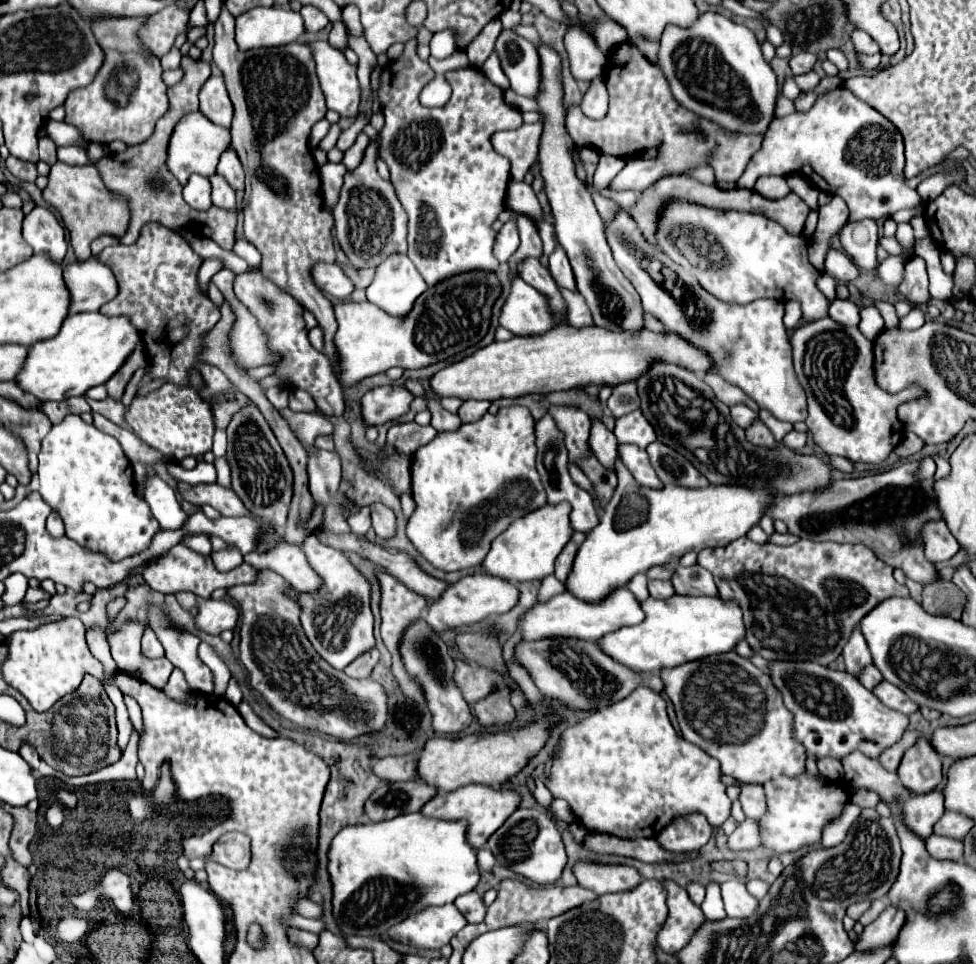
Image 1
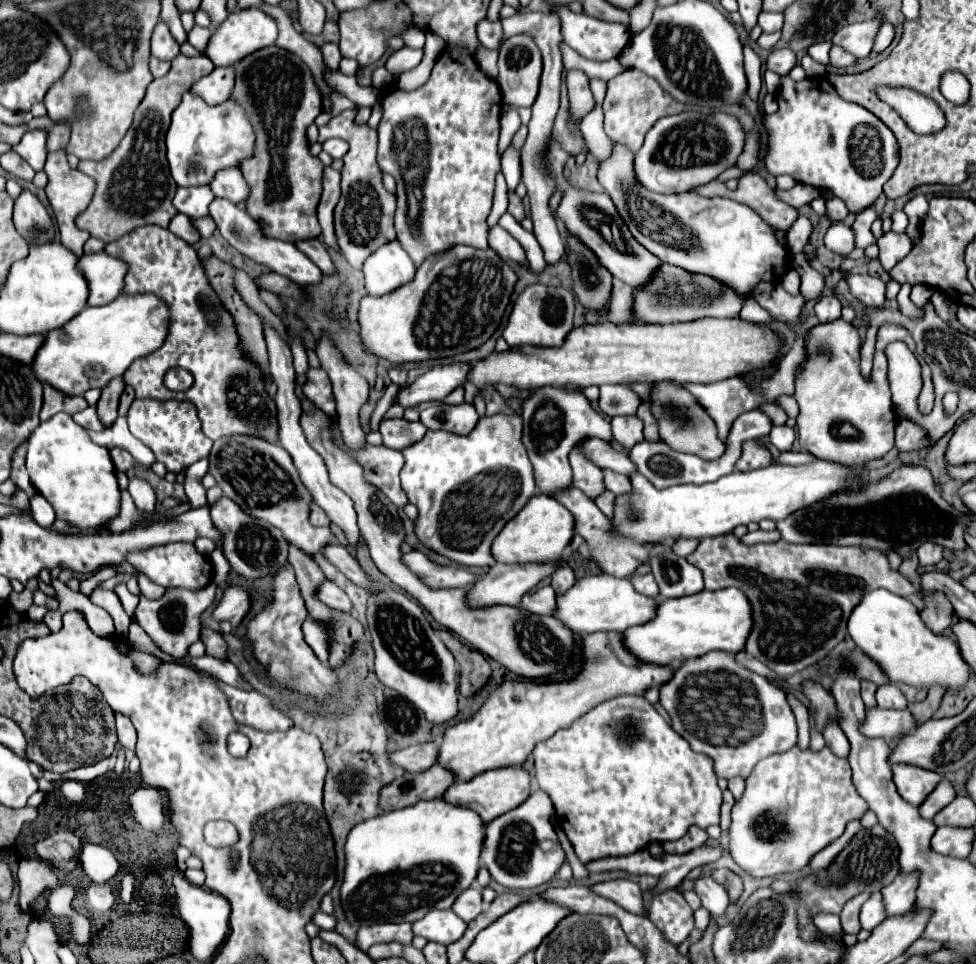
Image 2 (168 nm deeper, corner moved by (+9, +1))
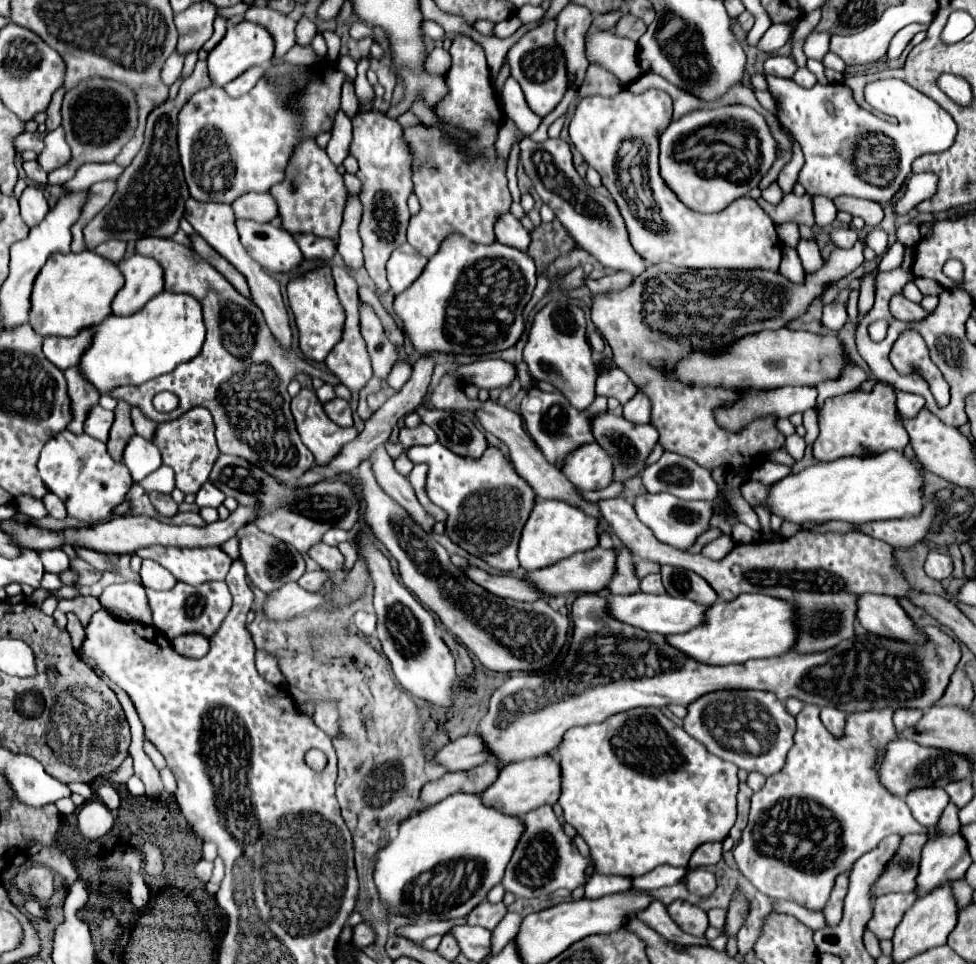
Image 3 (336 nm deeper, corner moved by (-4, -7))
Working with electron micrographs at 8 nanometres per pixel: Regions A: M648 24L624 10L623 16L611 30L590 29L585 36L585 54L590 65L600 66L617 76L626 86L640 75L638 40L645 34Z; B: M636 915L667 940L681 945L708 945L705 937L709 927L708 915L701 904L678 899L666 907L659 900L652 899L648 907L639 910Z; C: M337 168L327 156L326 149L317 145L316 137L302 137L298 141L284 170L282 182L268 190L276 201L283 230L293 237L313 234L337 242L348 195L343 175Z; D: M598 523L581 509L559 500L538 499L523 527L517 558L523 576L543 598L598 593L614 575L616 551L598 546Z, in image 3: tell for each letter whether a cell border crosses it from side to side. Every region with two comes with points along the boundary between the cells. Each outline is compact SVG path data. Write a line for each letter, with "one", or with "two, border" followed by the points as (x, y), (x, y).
A: two, border (611, 31), (624, 37), (637, 42)
B: two, border (667, 907), (666, 912), (668, 916), (680, 929), (697, 938), (704, 937)
C: one
D: two, border (597, 545), (588, 550), (573, 553), (550, 565), (523, 572)

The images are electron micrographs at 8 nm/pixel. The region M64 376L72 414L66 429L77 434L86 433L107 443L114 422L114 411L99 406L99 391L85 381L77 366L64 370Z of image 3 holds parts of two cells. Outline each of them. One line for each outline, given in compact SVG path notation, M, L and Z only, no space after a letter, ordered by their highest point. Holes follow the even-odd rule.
M77 366L64 370L67 393L70 398L71 421L66 429L77 434L84 433L85 419L93 406L99 403L100 393L81 376Z
M99 403L93 406L85 419L84 433L107 443L109 431L114 422L114 411L103 409Z

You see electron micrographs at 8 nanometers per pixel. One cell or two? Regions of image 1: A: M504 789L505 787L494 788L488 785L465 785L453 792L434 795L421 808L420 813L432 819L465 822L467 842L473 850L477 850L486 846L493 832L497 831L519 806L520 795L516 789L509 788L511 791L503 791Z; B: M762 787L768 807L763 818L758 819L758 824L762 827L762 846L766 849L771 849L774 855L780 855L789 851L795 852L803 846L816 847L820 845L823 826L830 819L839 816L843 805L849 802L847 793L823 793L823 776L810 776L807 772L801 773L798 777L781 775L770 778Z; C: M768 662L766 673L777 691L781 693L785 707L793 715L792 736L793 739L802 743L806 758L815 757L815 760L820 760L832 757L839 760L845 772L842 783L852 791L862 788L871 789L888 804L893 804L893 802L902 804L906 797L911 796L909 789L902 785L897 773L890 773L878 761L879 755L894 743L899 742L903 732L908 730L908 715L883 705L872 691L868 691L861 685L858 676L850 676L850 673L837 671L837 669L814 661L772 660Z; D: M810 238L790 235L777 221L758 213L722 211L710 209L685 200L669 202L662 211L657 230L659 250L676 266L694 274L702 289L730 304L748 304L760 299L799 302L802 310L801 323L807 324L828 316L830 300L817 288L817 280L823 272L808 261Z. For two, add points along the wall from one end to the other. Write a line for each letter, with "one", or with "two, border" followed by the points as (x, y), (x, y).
A: one
B: one
C: two, border (877, 759), (855, 750), (847, 754), (840, 761)
D: one

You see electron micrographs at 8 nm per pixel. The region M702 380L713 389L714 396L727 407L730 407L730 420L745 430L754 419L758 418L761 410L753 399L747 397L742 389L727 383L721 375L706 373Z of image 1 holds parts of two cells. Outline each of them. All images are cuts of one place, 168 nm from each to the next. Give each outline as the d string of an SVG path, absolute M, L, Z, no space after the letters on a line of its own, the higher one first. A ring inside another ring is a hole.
M707 372L702 377L702 380L704 380L705 383L711 387L711 389L713 389L715 398L720 402L723 402L725 405L727 405L727 407L731 408L731 405L743 403L755 413L759 413L761 410L759 405L757 405L753 399L747 397L747 395L743 393L742 389L731 385L731 383L727 383L727 381L725 381L721 375L710 374Z
M743 403L731 405L730 409L730 420L732 420L734 424L739 425L739 427L742 427L743 430L745 430L746 426L749 426L754 419L758 418L758 413L755 413Z

